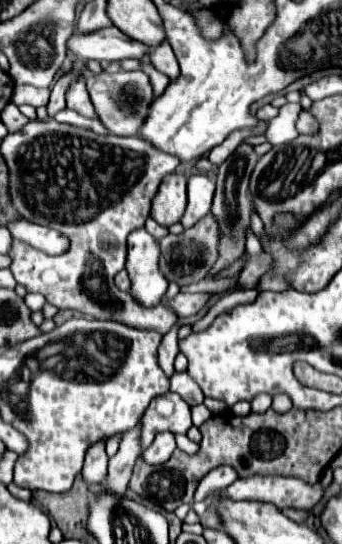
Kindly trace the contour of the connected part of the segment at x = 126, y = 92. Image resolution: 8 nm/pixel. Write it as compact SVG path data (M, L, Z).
M119 71L119 73L101 73L91 75L85 79L87 91L91 95L93 107L99 115L99 121L113 133L113 135L137 135L141 125L145 123L145 117L149 113L149 107L155 99L153 87L149 77L143 71Z

